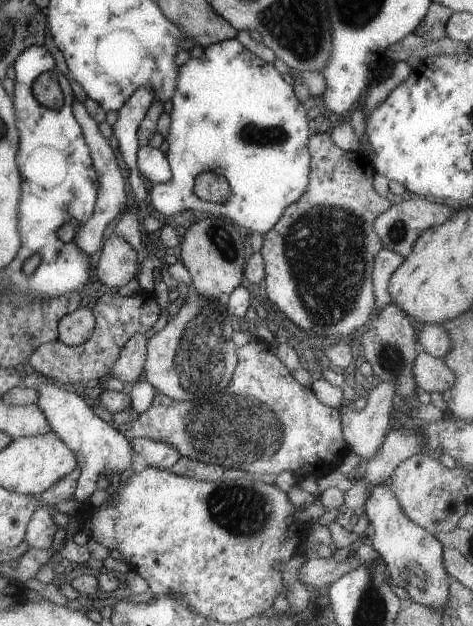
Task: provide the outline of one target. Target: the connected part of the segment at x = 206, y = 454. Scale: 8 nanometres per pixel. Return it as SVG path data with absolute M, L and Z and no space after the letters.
M254 335L254 338L250 338L248 343L237 348L237 356L238 363L232 377L204 377L206 381L210 379L212 385L214 385L212 391L208 391L210 395L206 393L206 395L202 395L202 397L195 398L194 400L179 402L172 399L170 396L156 391L152 400L152 405L150 405L146 411L139 413L136 420L119 425L117 430L129 440L133 440L134 438L144 438L164 442L175 447L180 452L180 455L185 458L225 468L236 468L245 471L248 474L266 473L278 475L282 473L282 471L290 471L295 477L308 477L313 475L318 479L334 469L333 465L338 465L349 451L349 445L346 443L343 436L341 413L339 410L322 404L316 398L316 395L311 389L302 387L302 385L294 379L294 376L286 366L284 366L284 363L282 363L282 361L276 356L276 349L271 347L271 345L267 345L261 339L256 337L256 335Z

